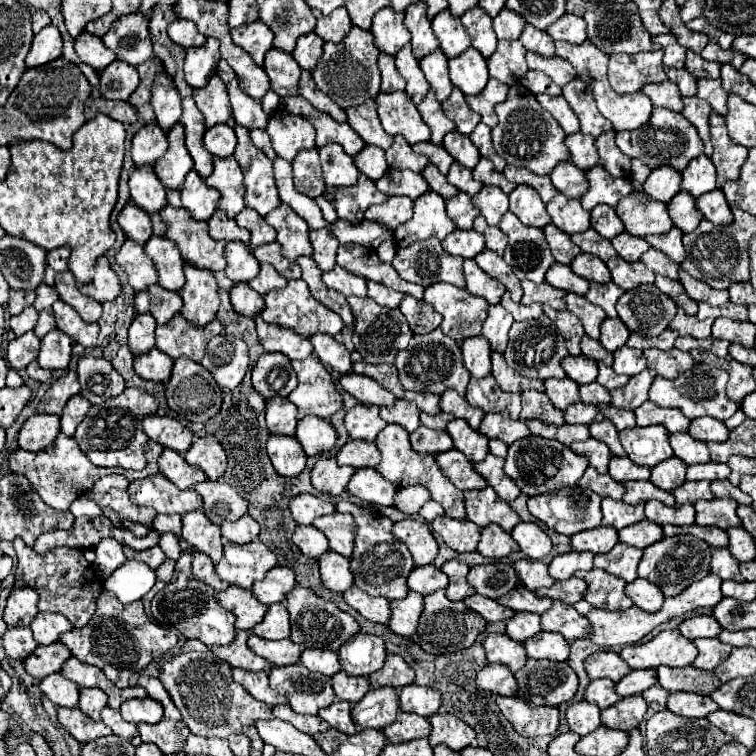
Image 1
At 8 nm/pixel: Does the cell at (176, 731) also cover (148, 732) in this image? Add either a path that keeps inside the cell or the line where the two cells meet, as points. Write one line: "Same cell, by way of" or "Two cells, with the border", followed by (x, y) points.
Same cell, by way of (162, 730)

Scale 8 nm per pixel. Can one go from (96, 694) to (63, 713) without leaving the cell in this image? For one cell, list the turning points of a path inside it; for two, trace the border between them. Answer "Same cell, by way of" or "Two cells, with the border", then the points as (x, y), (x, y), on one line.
Two cells, with the border (77, 707), (84, 714), (86, 714), (86, 716), (92, 718), (92, 720), (101, 721)

